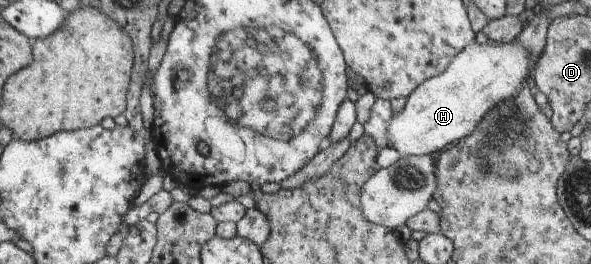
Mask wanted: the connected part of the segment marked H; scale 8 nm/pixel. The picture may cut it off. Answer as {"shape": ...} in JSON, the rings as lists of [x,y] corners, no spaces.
{"shape":[[[498,42],[497,44],[472,43],[464,48],[460,54],[453,58],[449,67],[440,74],[422,83],[412,95],[407,97],[407,102],[402,111],[393,117],[389,128],[389,146],[394,148],[400,157],[408,155],[429,155],[444,150],[446,146],[457,143],[465,136],[472,134],[481,123],[482,117],[495,105],[511,99],[518,94],[526,79],[534,70],[529,52],[520,44]]]}

